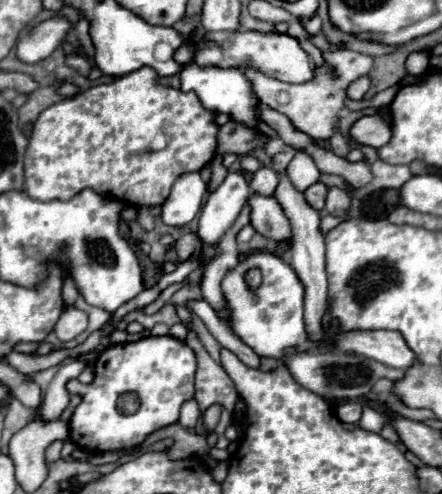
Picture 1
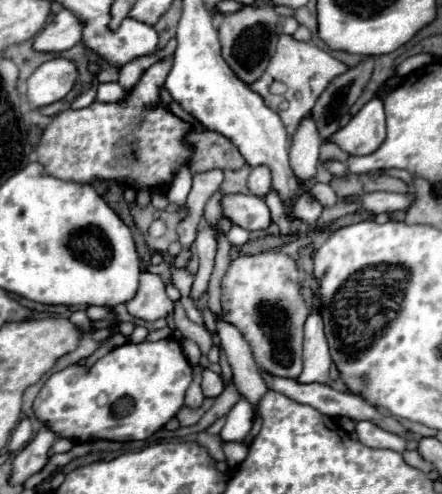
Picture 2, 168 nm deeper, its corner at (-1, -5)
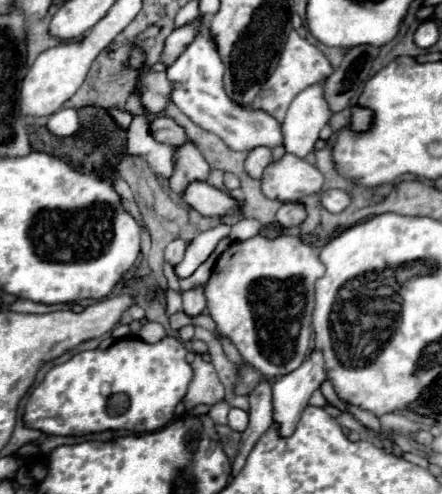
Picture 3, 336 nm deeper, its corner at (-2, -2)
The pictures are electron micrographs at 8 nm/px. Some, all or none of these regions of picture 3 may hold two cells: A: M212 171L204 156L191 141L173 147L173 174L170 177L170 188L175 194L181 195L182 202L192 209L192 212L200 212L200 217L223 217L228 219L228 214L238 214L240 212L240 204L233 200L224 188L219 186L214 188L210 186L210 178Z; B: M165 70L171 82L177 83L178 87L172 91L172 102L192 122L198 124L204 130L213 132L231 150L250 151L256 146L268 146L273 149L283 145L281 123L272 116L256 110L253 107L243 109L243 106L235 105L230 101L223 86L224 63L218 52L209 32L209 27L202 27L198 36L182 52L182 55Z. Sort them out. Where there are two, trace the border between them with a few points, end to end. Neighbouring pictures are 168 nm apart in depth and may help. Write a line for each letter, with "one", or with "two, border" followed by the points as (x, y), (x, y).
A: two, border (207, 181), (194, 180), (181, 194)
B: one

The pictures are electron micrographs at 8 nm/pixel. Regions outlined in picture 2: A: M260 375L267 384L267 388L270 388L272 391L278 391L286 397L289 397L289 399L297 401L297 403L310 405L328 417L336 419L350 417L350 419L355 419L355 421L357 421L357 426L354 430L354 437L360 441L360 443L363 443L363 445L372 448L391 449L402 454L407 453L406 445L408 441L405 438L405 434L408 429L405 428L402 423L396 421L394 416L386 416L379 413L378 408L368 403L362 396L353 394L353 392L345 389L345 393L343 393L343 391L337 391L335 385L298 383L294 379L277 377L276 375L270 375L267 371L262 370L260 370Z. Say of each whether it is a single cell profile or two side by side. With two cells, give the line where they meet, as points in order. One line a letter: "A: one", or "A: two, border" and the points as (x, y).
A: two, border (357, 422), (364, 419), (372, 420), (382, 428), (404, 436)

